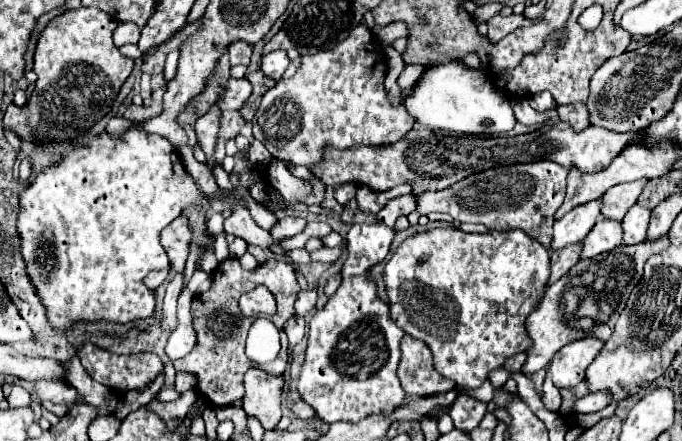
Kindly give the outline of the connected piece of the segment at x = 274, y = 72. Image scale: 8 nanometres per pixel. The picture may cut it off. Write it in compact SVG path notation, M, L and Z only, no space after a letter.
M277 50L277 52L271 52L271 54L265 54L265 56L263 56L261 70L263 70L267 76L279 80L279 78L283 76L283 72L287 70L287 66L289 66L287 52L285 52L285 50Z

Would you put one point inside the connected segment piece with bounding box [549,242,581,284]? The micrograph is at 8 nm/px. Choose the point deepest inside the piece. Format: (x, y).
(561, 260)

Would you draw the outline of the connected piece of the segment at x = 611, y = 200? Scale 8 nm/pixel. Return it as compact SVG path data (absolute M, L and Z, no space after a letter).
M635 180L635 182L625 182L625 184L619 184L619 186L613 186L611 190L607 190L607 194L603 196L601 214L605 218L621 220L623 214L627 214L627 210L637 202L637 198L647 182L649 180Z

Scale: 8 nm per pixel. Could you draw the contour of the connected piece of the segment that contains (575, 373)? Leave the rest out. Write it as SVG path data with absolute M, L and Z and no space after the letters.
M581 338L563 346L551 360L549 368L557 388L575 388L583 382L587 366L595 360L605 340L601 338Z

